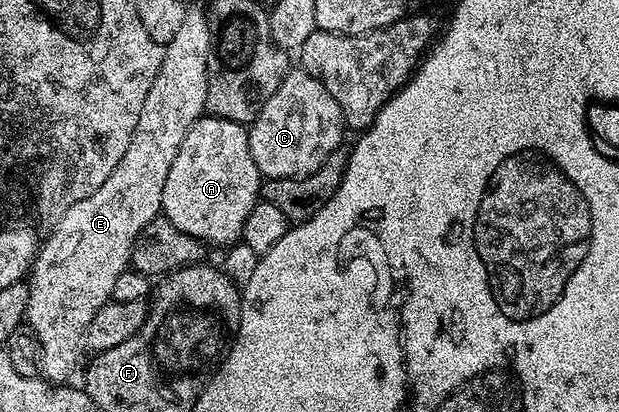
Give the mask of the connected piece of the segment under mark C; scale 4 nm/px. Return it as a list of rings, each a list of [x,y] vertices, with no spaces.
[[[294,68],[286,73],[280,88],[268,96],[264,108],[260,108],[253,122],[249,123],[252,160],[256,160],[256,168],[263,179],[303,178],[316,172],[316,168],[343,145],[342,130],[342,109],[336,104],[332,92],[328,92],[328,88],[307,70]]]

